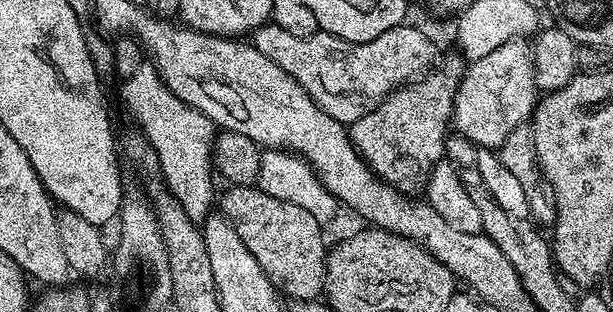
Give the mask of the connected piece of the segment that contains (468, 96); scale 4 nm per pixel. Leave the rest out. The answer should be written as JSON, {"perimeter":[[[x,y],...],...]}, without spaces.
{"perimeter":[[[517,38],[498,46],[486,58],[471,61],[465,67],[460,78],[460,86],[456,89],[456,105],[452,107],[452,124],[459,135],[470,138],[481,150],[499,149],[501,142],[514,130],[514,126],[525,123],[531,117],[533,108],[538,103],[538,80],[536,65],[532,63],[529,41]]]}

